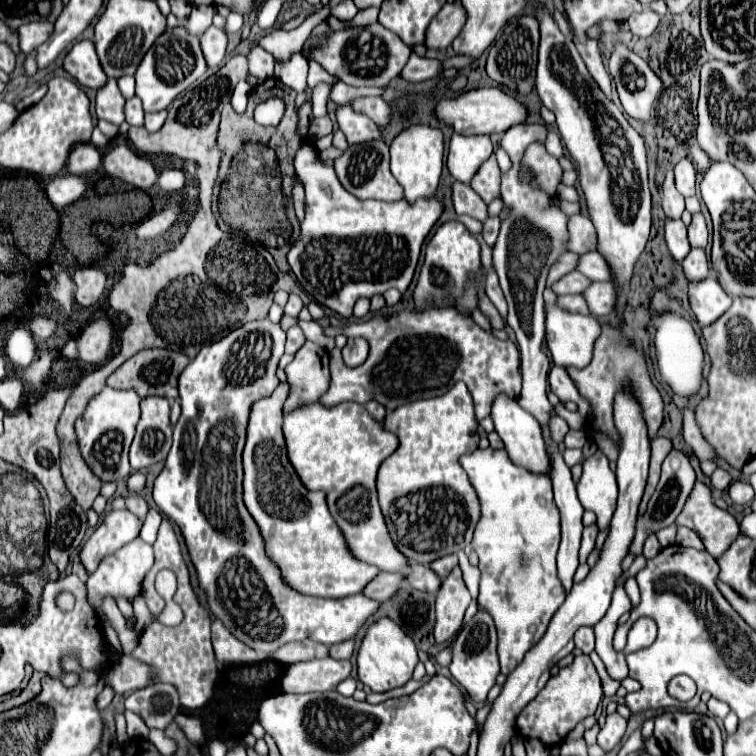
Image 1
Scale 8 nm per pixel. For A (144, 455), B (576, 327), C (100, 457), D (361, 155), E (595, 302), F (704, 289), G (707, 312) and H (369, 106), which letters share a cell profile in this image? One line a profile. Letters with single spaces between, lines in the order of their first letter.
A
B
C
D
E
F G
H

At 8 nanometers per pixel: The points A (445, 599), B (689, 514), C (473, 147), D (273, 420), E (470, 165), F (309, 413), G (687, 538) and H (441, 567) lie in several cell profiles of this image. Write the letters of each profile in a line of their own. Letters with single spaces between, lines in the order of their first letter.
A
B
C E
D
F
G
H

